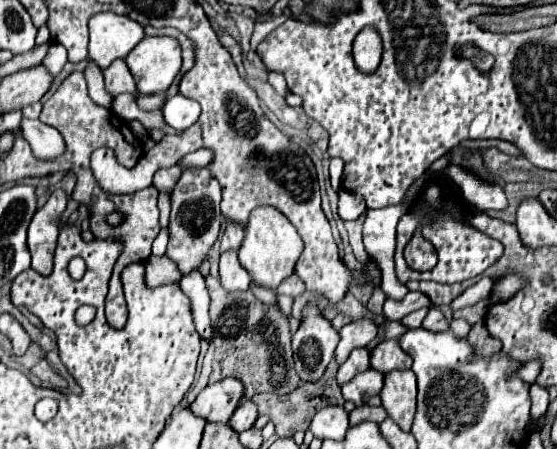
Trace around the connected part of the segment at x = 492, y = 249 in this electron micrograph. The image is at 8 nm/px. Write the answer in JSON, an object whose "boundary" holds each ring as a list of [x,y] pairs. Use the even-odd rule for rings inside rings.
{"boundary":[[[413,207],[401,217],[401,223],[397,227],[397,251],[395,251],[395,269],[397,269],[397,279],[401,283],[407,283],[411,279],[425,279],[425,281],[435,281],[435,283],[461,283],[461,281],[467,281],[471,277],[477,277],[481,275],[489,265],[493,265],[499,257],[503,255],[503,245],[501,243],[495,243],[495,239],[489,239],[489,237],[483,237],[483,233],[479,233],[477,229],[471,229],[467,227],[465,223],[461,221],[455,221],[449,213],[443,213],[439,215],[437,219],[427,219],[425,221],[419,221],[419,217],[415,217],[415,211]],[[417,225],[423,225],[423,239],[431,241],[433,247],[437,249],[437,255],[439,255],[439,261],[437,265],[431,269],[431,271],[425,271],[425,273],[419,273],[419,271],[413,271],[407,267],[405,259],[403,259],[403,249],[405,245],[411,241],[411,237],[415,235],[417,231]]]}

